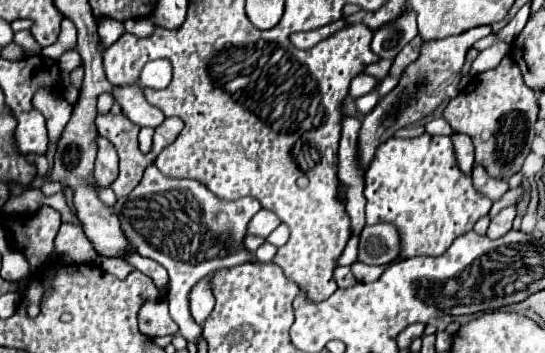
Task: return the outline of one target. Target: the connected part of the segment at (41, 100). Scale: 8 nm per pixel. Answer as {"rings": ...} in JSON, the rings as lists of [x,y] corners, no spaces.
{"rings":[[[40,88],[40,92],[36,92],[32,104],[46,118],[50,142],[58,142],[64,126],[70,120],[72,106],[64,100],[64,96],[60,92],[48,92],[48,88]]]}

